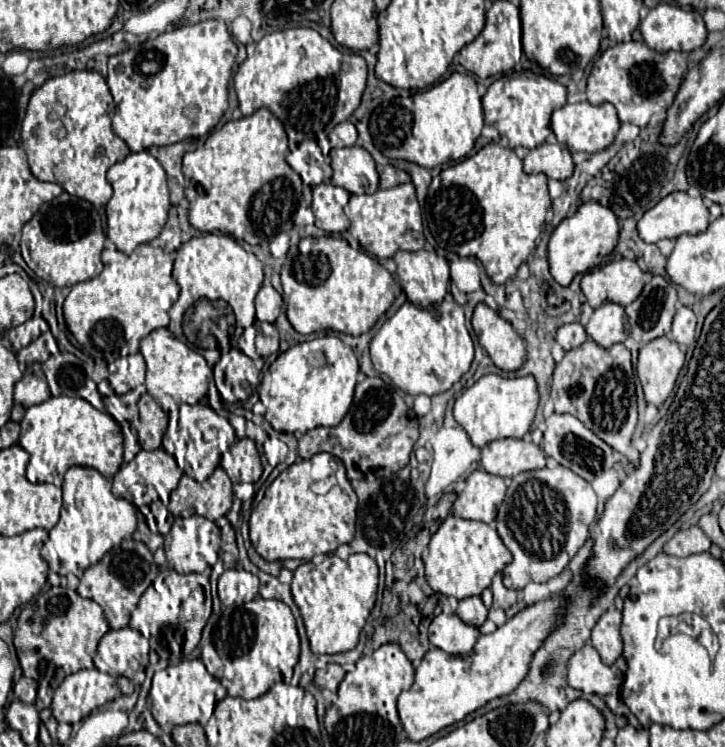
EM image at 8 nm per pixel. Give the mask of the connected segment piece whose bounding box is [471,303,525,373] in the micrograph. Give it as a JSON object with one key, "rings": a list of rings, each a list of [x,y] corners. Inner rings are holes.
{"rings":[[[479,303],[475,307],[471,323],[479,345],[489,353],[489,357],[501,371],[513,373],[523,367],[525,341],[505,319],[501,319],[485,303]]]}

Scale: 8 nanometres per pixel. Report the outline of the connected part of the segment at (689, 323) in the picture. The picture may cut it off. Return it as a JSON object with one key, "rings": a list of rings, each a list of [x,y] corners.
{"rings":[[[679,307],[673,319],[673,331],[671,331],[673,339],[683,347],[691,345],[695,341],[695,325],[697,325],[695,313],[689,307]]]}

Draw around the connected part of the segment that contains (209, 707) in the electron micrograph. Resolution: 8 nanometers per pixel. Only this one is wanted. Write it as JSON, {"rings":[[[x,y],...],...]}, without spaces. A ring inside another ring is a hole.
{"rings":[[[185,659],[179,665],[169,665],[167,669],[157,671],[153,677],[153,685],[149,691],[153,719],[161,727],[167,723],[169,725],[187,725],[187,723],[207,725],[216,706],[217,687],[219,687],[219,681],[207,673],[207,669],[199,659]]]}

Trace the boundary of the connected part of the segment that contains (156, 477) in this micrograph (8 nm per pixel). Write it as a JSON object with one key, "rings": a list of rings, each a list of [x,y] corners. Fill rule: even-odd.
{"rings":[[[176,460],[173,461],[171,467],[165,467],[165,469],[163,467],[159,467],[159,469],[135,469],[135,463],[133,463],[133,467],[127,467],[127,479],[125,481],[123,479],[115,479],[115,476],[113,477],[112,493],[127,499],[137,508],[148,505],[156,519],[159,533],[165,536],[169,533],[175,520],[172,516],[172,523],[168,522],[170,513],[167,505],[169,503],[170,492],[176,489],[182,475],[183,472],[177,466]]]}

